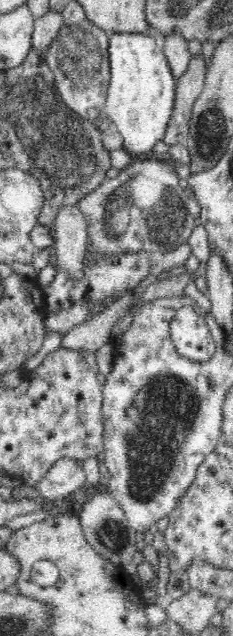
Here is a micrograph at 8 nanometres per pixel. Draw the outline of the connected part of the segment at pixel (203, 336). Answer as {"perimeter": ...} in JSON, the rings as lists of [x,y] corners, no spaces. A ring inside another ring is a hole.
{"perimeter":[[[184,305],[177,310],[171,320],[170,340],[180,356],[207,362],[215,355],[216,345],[205,319],[191,305]]]}

